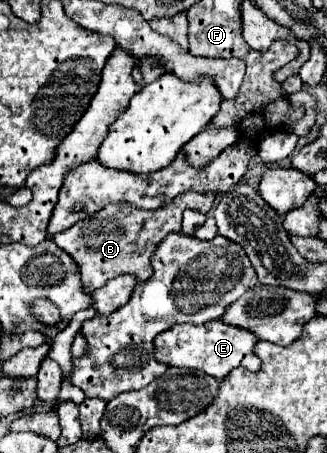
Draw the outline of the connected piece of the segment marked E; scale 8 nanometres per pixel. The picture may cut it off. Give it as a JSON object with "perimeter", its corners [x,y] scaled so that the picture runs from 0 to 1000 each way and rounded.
{"perimeter":[[[642,706],[612,720],[538,715],[520,728],[489,733],[489,742],[477,742],[471,786],[483,799],[520,804],[520,808],[599,812],[599,817],[618,817],[618,821],[654,830],[661,839],[679,839],[685,830],[697,830],[703,817],[716,817],[728,808],[746,808],[771,821],[795,817],[801,795],[777,781],[777,764],[789,759],[789,751],[795,746],[777,733],[703,720],[679,706]]]}

